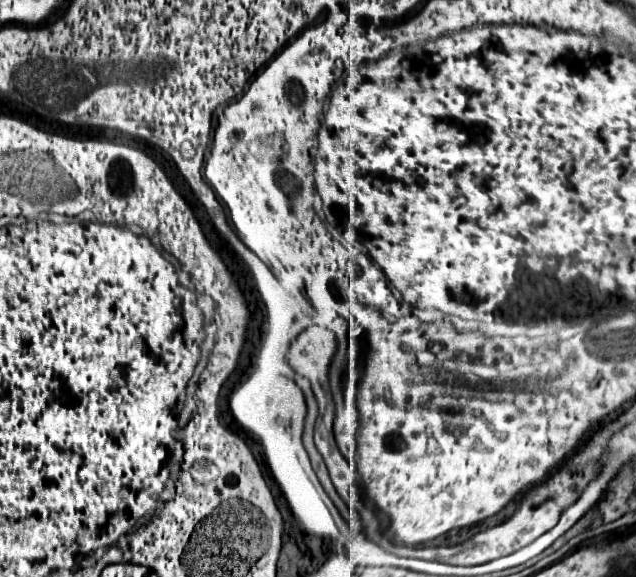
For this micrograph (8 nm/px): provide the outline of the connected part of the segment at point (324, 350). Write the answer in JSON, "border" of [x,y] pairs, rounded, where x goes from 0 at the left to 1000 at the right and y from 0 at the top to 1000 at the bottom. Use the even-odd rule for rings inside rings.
{"border":[[[483,567],[470,577],[451,608],[454,636],[476,653],[486,653],[489,674],[498,685],[498,671],[517,671],[514,640],[524,619],[527,584],[511,567]]]}

